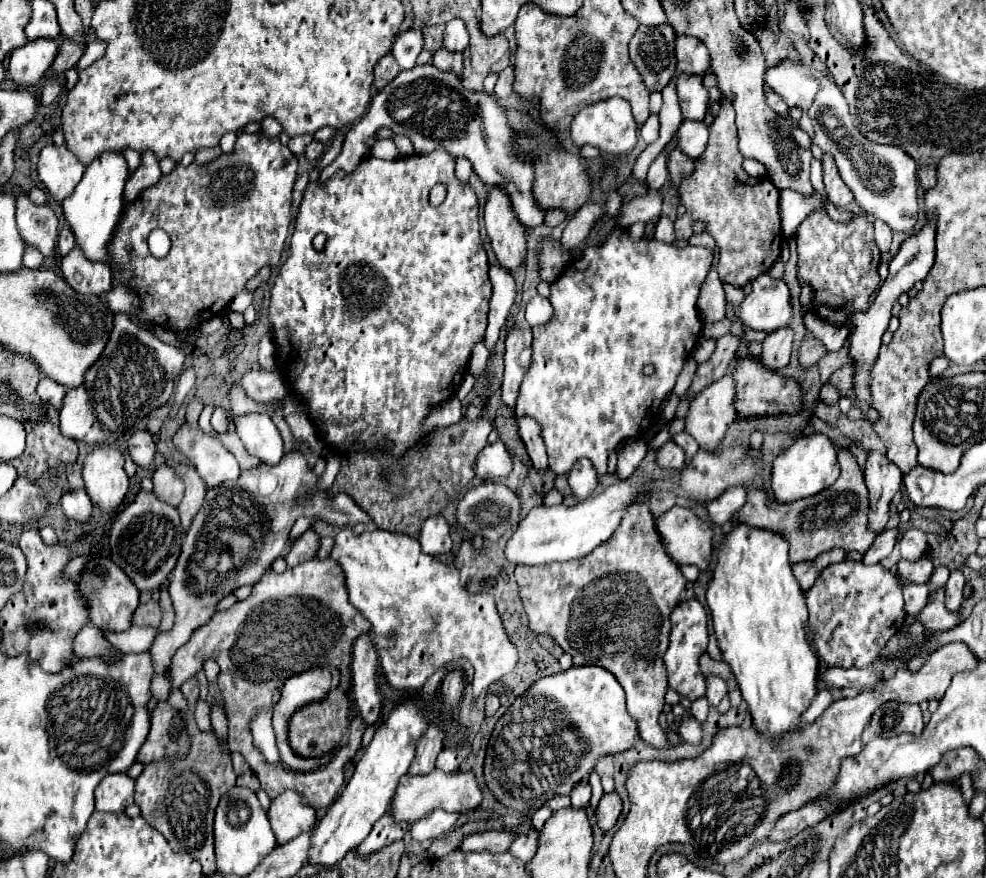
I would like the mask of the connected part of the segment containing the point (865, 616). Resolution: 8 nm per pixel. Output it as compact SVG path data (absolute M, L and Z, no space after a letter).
M839 562L827 566L815 586L807 592L813 646L829 666L867 668L875 662L879 648L899 632L905 622L903 588L895 572L881 564L865 566L863 562Z

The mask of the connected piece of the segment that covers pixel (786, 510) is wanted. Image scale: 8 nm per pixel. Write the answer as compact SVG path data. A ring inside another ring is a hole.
M837 448L837 454L841 464L841 476L827 490L803 500L781 504L775 498L771 498L767 492L763 492L761 488L753 488L747 492L747 502L735 514L733 522L747 524L751 528L765 528L769 532L781 534L789 542L791 562L813 560L831 548L841 548L845 552L857 550L861 554L867 552L875 536L867 532L869 492L863 480L863 472L855 456L849 452L849 448Z

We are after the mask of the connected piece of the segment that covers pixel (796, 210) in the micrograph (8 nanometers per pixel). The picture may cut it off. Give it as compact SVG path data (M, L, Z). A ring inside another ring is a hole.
M783 190L781 192L781 228L785 238L793 236L797 226L819 206L823 206L823 198L819 194L813 196L803 196L793 190Z

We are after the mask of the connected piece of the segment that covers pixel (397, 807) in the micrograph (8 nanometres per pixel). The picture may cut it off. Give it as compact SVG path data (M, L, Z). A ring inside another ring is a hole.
M433 770L427 776L405 774L403 780L399 782L399 788L397 788L393 802L391 802L391 816L397 822L407 820L409 824L413 824L421 816L425 816L427 812L433 812L437 808L443 808L447 812L459 812L459 814L475 810L481 804L481 800L483 800L483 790L481 790L473 770L455 770L451 774L445 774L441 770Z

